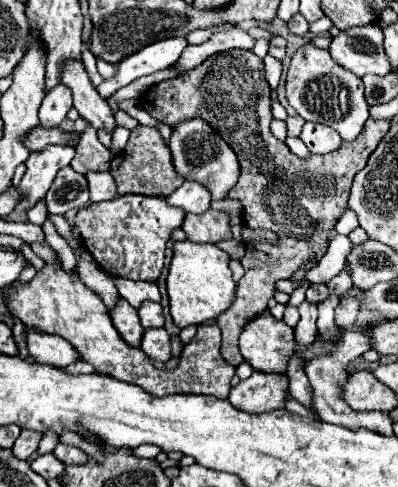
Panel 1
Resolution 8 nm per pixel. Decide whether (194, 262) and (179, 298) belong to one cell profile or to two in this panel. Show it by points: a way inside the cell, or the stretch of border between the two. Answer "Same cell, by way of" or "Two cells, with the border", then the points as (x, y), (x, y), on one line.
Same cell, by way of (192, 282)

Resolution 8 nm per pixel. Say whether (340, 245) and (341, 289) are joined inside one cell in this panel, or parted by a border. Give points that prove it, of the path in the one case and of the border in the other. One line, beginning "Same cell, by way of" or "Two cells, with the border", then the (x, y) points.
Two cells, with the border (327, 284), (328, 282), (330, 282), (332, 278), (334, 278), (334, 276), (337, 276), (341, 271), (345, 270)

